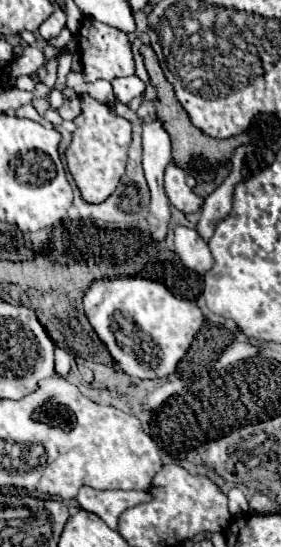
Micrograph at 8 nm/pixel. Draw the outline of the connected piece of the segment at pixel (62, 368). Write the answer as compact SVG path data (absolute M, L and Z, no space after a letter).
M61 347L55 349L55 371L57 371L57 375L67 377L67 373L71 371L73 363L75 363L75 355L73 353L69 353L69 351L61 349Z

